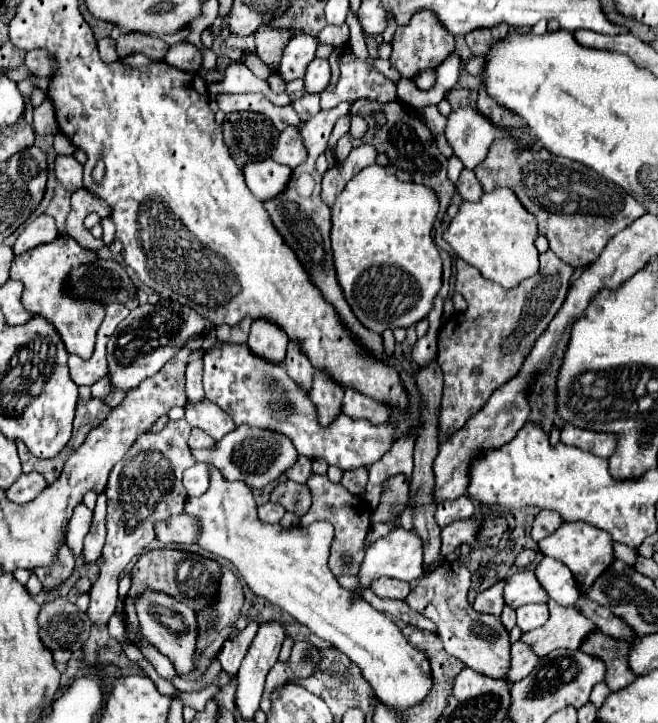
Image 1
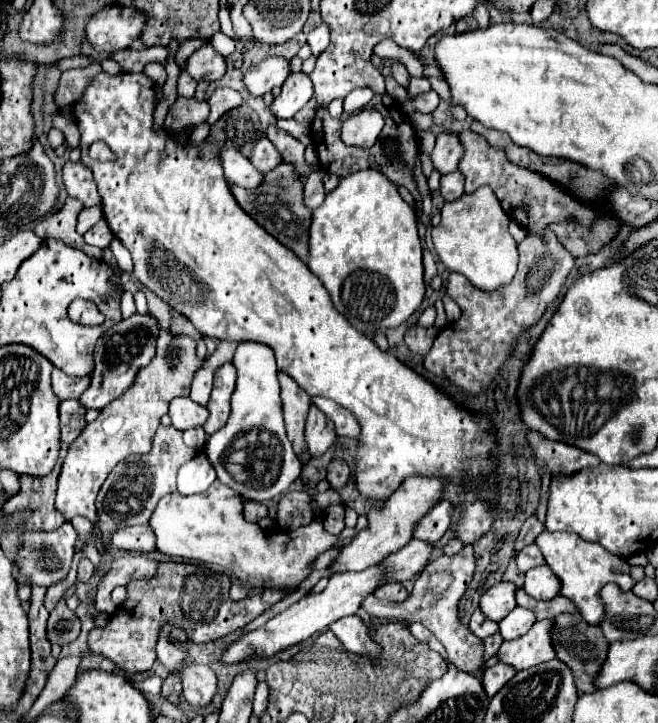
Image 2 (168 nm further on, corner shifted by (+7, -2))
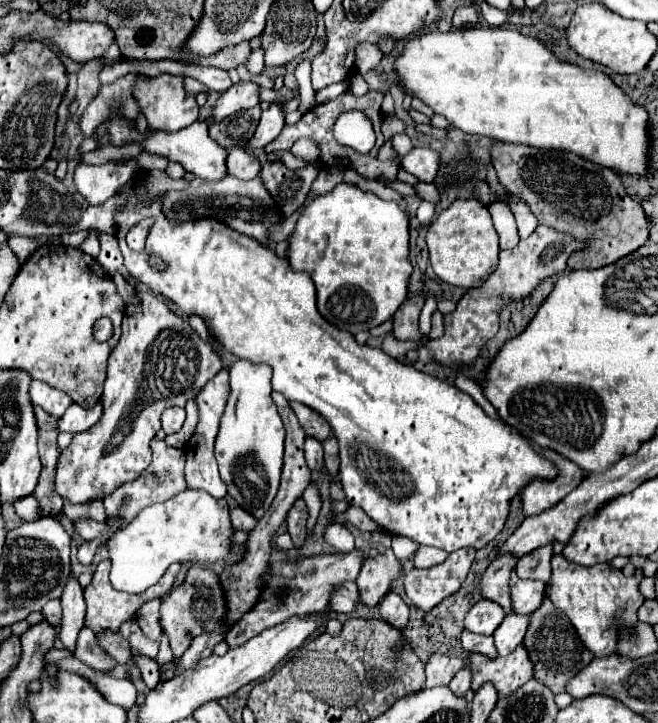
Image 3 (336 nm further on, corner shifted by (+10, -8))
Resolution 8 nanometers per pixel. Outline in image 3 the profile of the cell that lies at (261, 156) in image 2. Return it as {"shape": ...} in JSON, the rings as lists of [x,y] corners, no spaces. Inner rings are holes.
{"shape":[[[234,147],[228,151],[226,165],[230,167],[230,175],[238,179],[254,179],[260,175],[260,169],[262,169],[260,159],[242,147]]]}

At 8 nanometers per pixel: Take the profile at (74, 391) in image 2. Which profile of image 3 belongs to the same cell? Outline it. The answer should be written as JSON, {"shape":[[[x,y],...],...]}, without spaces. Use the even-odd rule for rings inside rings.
{"shape":[[[44,381],[30,383],[30,397],[32,397],[34,405],[42,407],[44,411],[48,411],[50,415],[56,415],[56,417],[62,417],[64,411],[68,409],[68,405],[72,403],[72,399],[64,391],[54,389],[54,387],[46,385]]]}

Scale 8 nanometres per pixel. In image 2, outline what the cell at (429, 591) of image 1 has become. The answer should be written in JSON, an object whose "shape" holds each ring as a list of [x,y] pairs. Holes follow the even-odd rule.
{"shape":[[[465,545],[457,555],[447,557],[441,555],[435,561],[427,563],[425,569],[419,573],[411,595],[407,597],[405,603],[391,603],[391,601],[381,601],[377,599],[373,593],[369,597],[363,599],[361,607],[371,615],[377,617],[381,621],[385,619],[403,619],[407,623],[411,621],[419,621],[423,623],[447,649],[449,659],[453,661],[453,665],[459,671],[475,671],[483,665],[483,641],[477,639],[469,627],[465,627],[459,619],[457,619],[457,605],[461,595],[465,593],[465,589],[471,583],[475,571],[475,557],[473,557],[473,545]]]}

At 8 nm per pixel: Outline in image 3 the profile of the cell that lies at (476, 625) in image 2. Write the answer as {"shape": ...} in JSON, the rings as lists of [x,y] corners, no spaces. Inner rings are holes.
{"shape":[[[464,631],[462,637],[462,649],[464,651],[472,651],[472,653],[484,653],[488,657],[498,657],[496,649],[494,649],[494,639],[486,637],[486,635],[476,635],[470,631]]]}

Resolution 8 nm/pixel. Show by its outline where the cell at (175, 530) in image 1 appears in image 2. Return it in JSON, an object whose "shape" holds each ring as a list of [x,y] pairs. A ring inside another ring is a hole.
{"shape":[[[125,527],[111,535],[111,543],[117,549],[147,553],[155,549],[155,535],[149,527]]]}

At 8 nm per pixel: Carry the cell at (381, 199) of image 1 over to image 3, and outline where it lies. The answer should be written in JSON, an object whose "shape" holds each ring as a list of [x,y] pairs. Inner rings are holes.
{"shape":[[[340,183],[334,191],[316,197],[300,215],[290,239],[288,261],[296,271],[306,271],[314,279],[318,311],[322,317],[338,329],[356,335],[392,319],[396,309],[406,301],[412,275],[408,241],[408,217],[396,203],[388,203],[370,191],[362,191],[358,185]]]}

